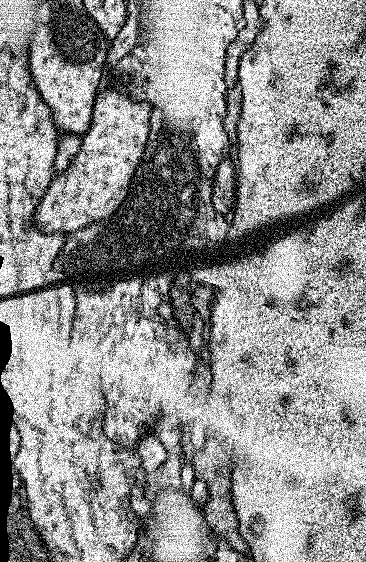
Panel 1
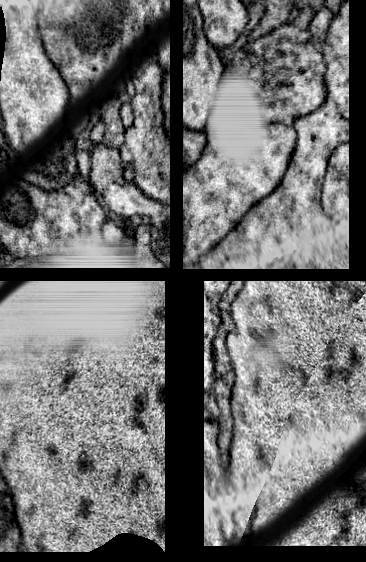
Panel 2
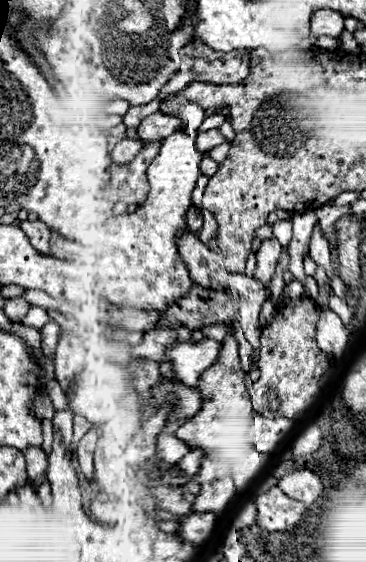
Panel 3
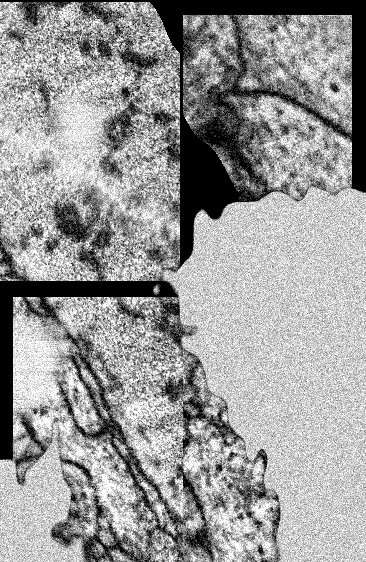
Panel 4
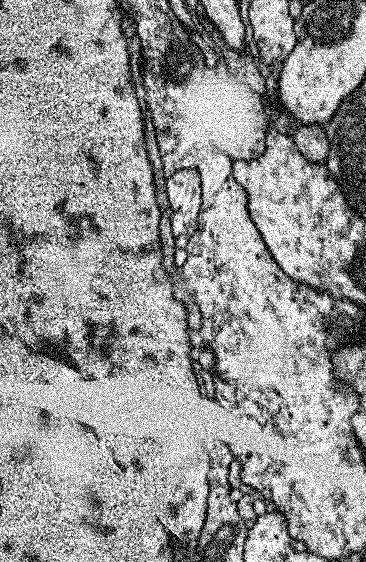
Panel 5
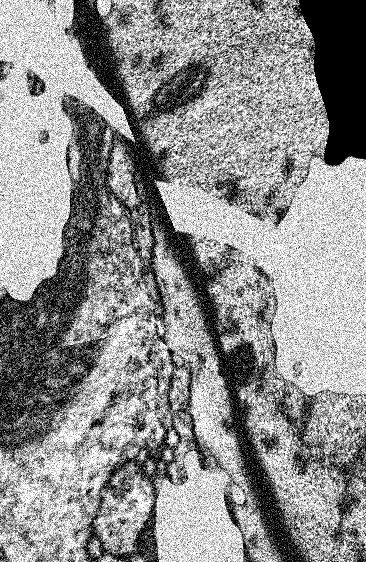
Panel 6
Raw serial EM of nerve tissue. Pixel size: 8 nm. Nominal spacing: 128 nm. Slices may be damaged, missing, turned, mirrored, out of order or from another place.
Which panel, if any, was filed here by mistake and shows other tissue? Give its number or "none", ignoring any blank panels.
3

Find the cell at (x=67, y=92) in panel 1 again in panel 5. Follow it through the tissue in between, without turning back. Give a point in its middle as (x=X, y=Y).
(x=335, y=35)

